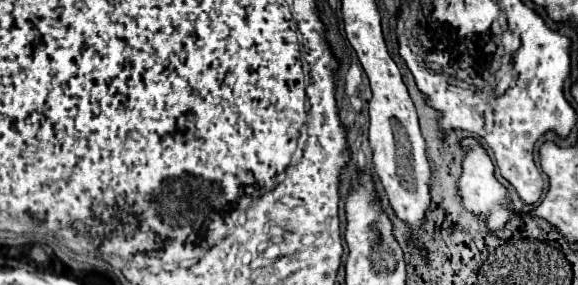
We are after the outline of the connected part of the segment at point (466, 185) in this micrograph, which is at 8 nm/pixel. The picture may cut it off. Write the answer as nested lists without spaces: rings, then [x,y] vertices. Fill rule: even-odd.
[[[465,137],[465,139],[461,139],[461,145],[467,147],[465,157],[463,157],[463,173],[461,173],[459,185],[457,185],[459,187],[459,195],[463,199],[463,207],[467,211],[471,211],[473,215],[483,217],[489,233],[497,233],[497,231],[501,231],[507,225],[507,221],[515,213],[509,207],[511,203],[507,199],[507,187],[495,177],[493,159],[489,157],[487,149],[483,147],[483,143],[477,137]]]

